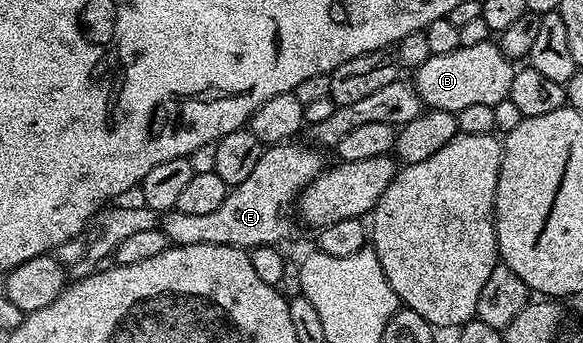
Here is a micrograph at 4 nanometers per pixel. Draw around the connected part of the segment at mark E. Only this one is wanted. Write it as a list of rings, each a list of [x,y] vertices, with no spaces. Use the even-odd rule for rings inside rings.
[[[288,141],[268,146],[261,153],[261,158],[257,160],[257,166],[251,170],[249,177],[245,177],[245,181],[241,181],[241,185],[230,188],[225,197],[225,201],[221,201],[221,205],[217,205],[217,209],[213,209],[213,213],[181,213],[178,209],[166,212],[161,219],[161,230],[165,233],[168,244],[177,247],[180,247],[181,245],[233,245],[234,247],[241,247],[244,249],[253,247],[273,247],[282,244],[282,239],[287,239],[291,235],[291,215],[293,219],[293,208],[296,206],[299,198],[299,192],[311,184],[312,181],[325,169],[325,162],[323,163],[322,157],[319,156],[322,154],[320,154],[314,146],[306,146],[307,147],[302,147],[302,145],[299,144],[299,141]]]

